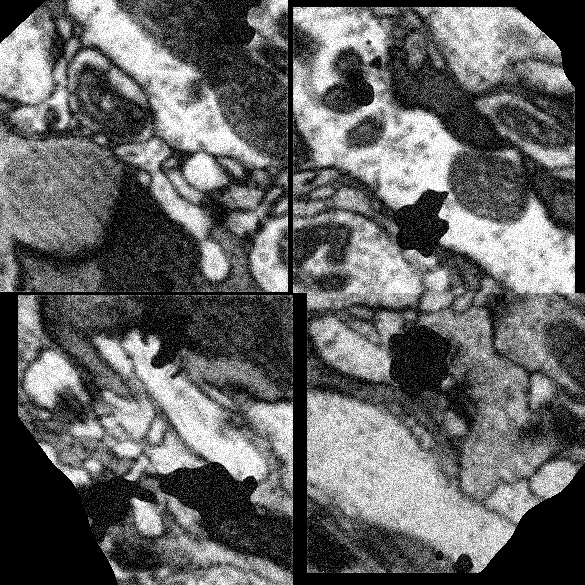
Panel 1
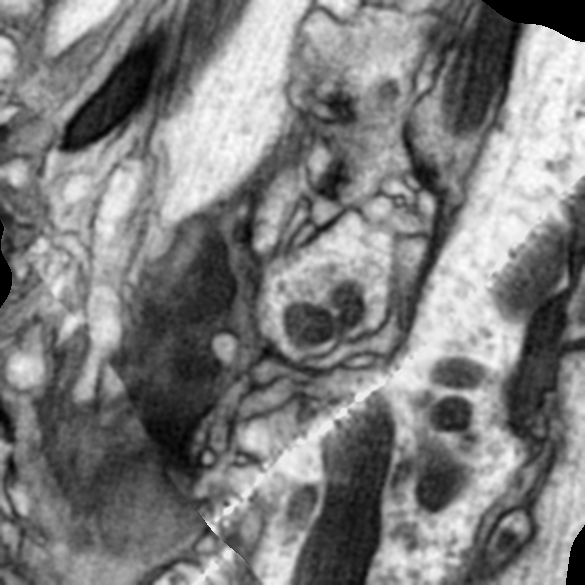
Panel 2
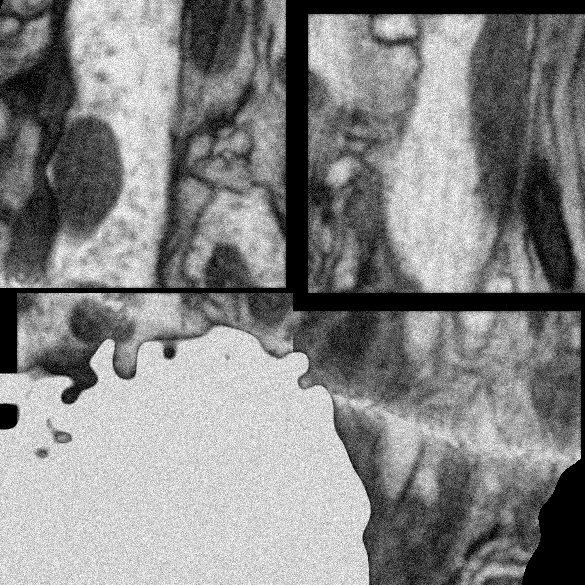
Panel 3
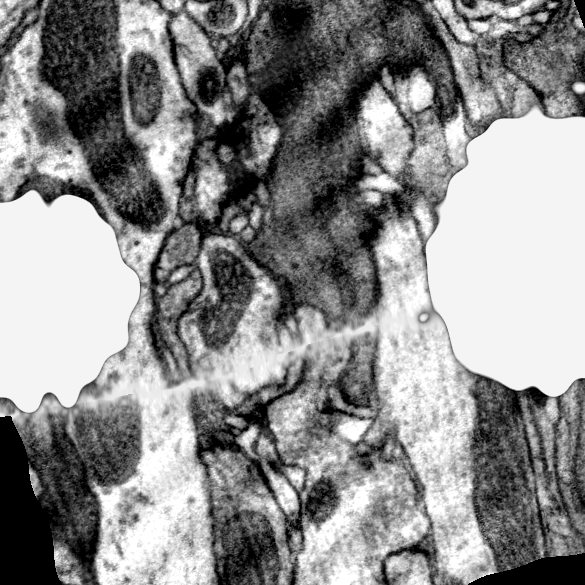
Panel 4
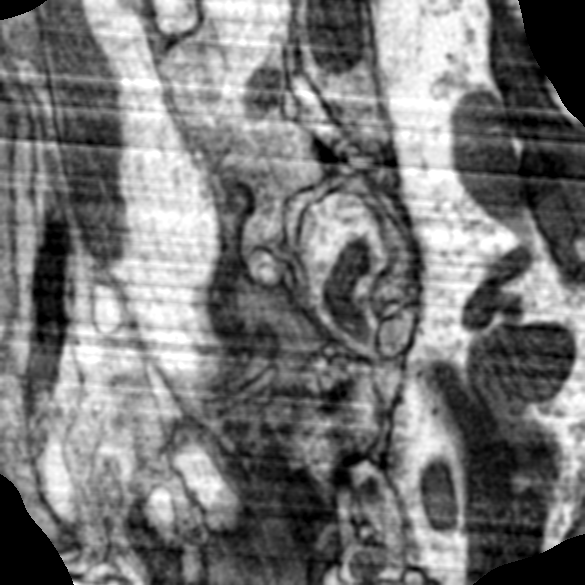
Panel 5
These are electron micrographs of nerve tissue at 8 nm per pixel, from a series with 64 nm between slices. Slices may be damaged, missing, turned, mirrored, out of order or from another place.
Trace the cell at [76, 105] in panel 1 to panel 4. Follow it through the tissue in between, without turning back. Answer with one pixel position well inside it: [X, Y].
[202, 75]

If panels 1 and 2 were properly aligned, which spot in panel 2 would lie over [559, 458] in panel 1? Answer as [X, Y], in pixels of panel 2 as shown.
[403, 5]

